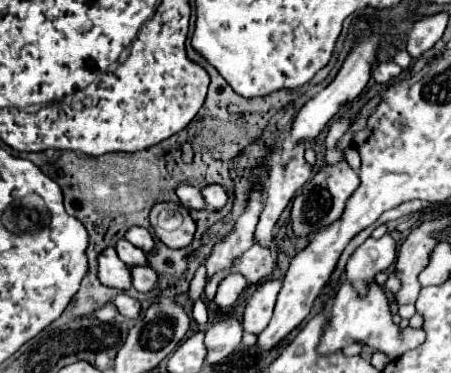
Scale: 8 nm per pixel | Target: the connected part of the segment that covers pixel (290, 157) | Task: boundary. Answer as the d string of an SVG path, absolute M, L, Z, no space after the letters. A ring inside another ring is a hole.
M290 146L280 150L278 154L272 156L270 160L270 176L268 176L268 188L266 188L266 200L264 200L264 210L260 214L258 226L256 226L256 234L254 238L258 240L258 244L262 244L264 248L272 246L274 240L274 224L280 218L282 210L288 206L288 202L294 198L294 194L304 186L304 182L312 176L312 166L304 160L304 146Z

